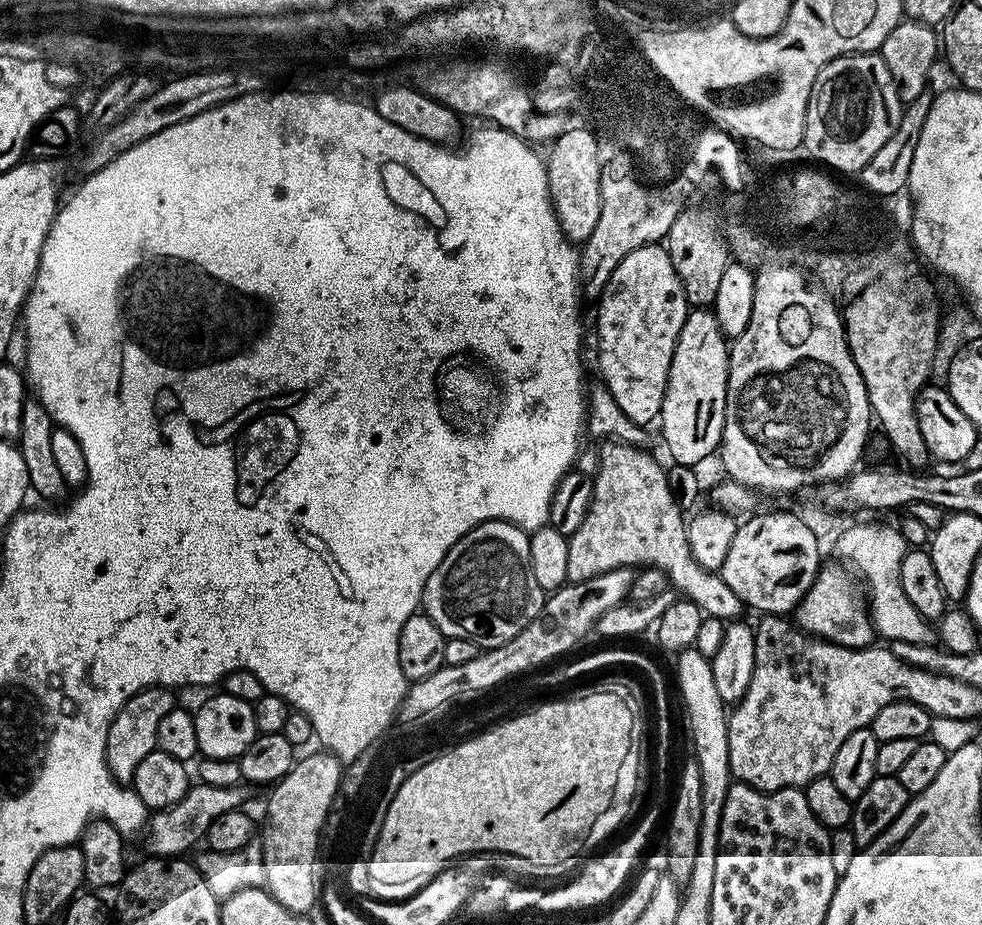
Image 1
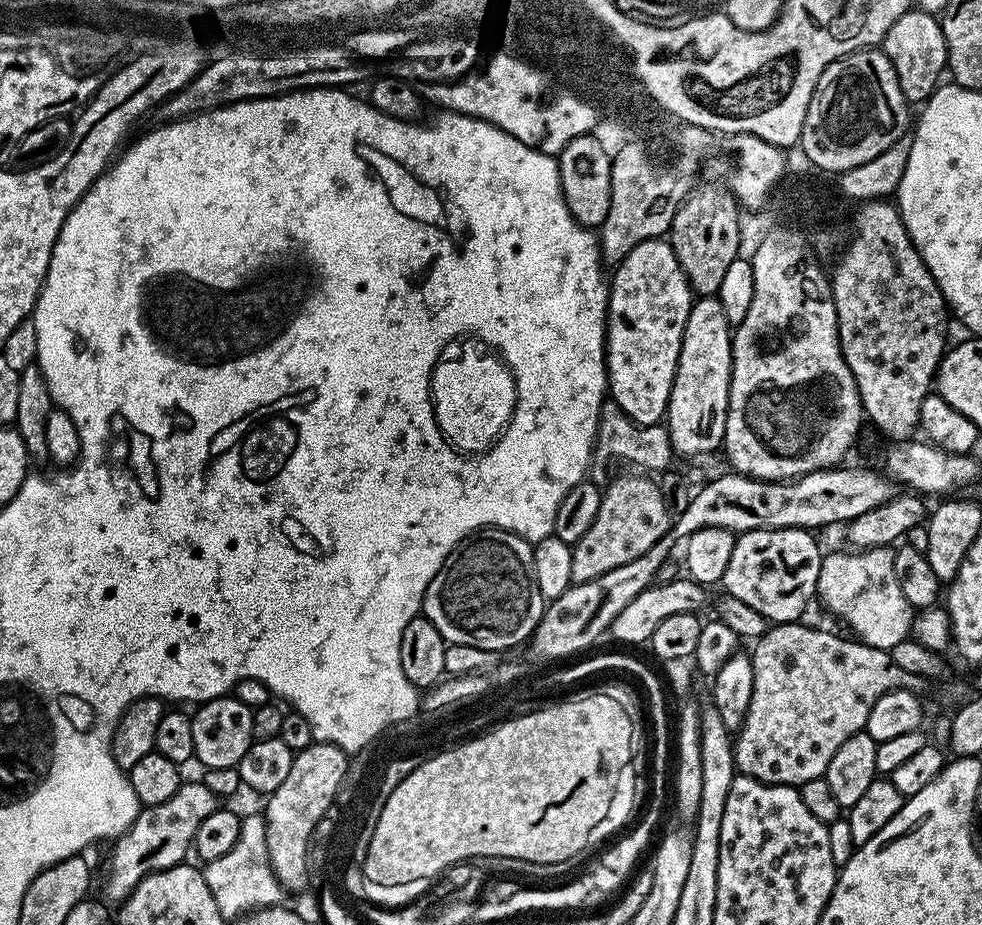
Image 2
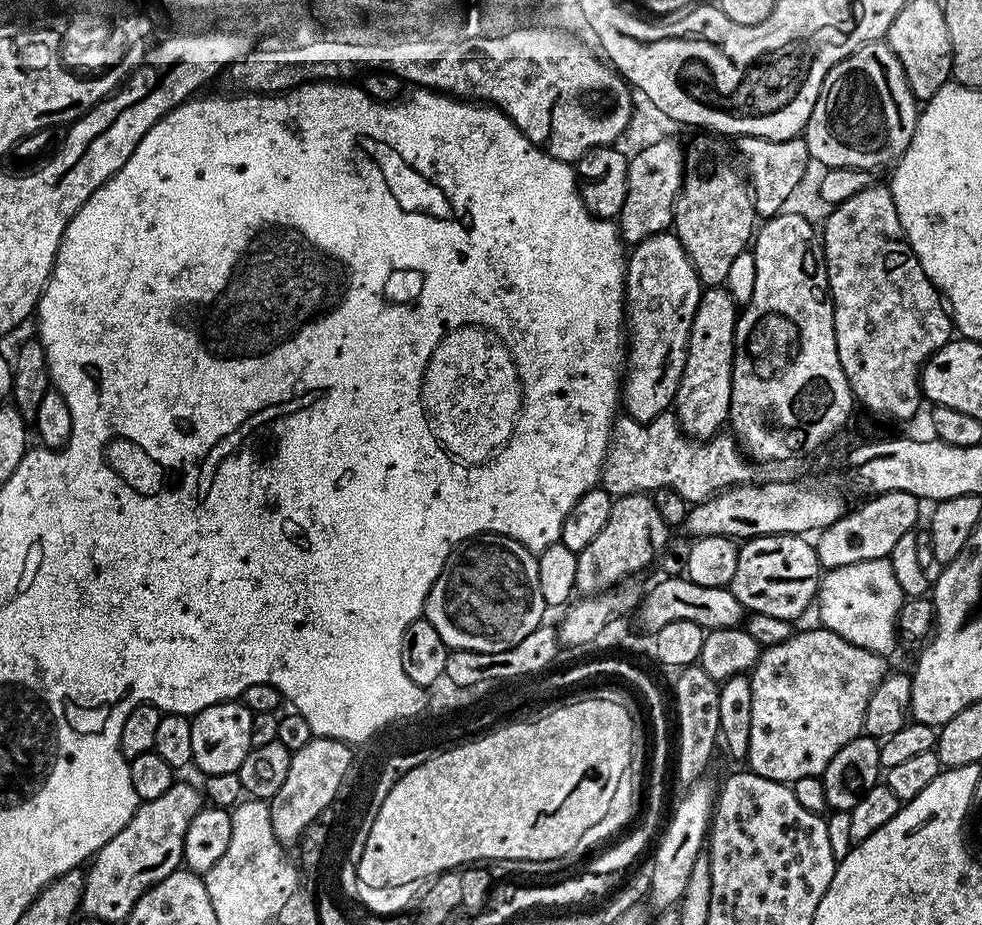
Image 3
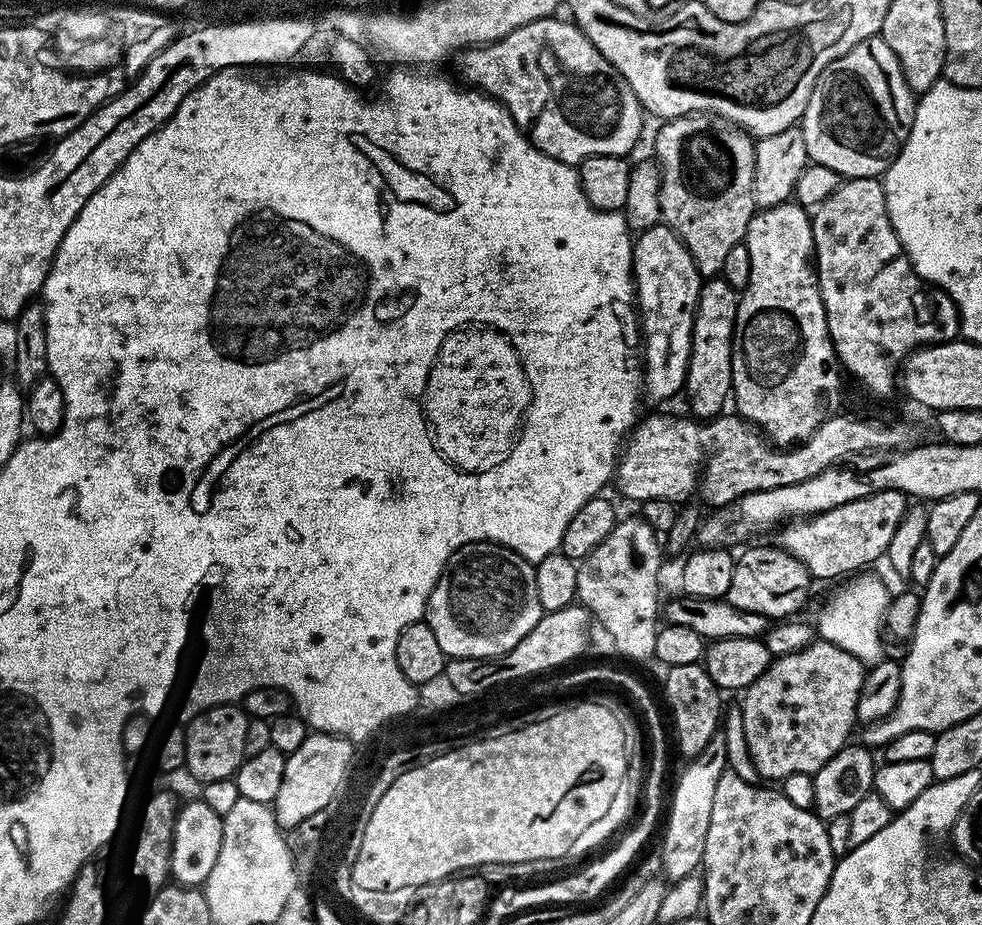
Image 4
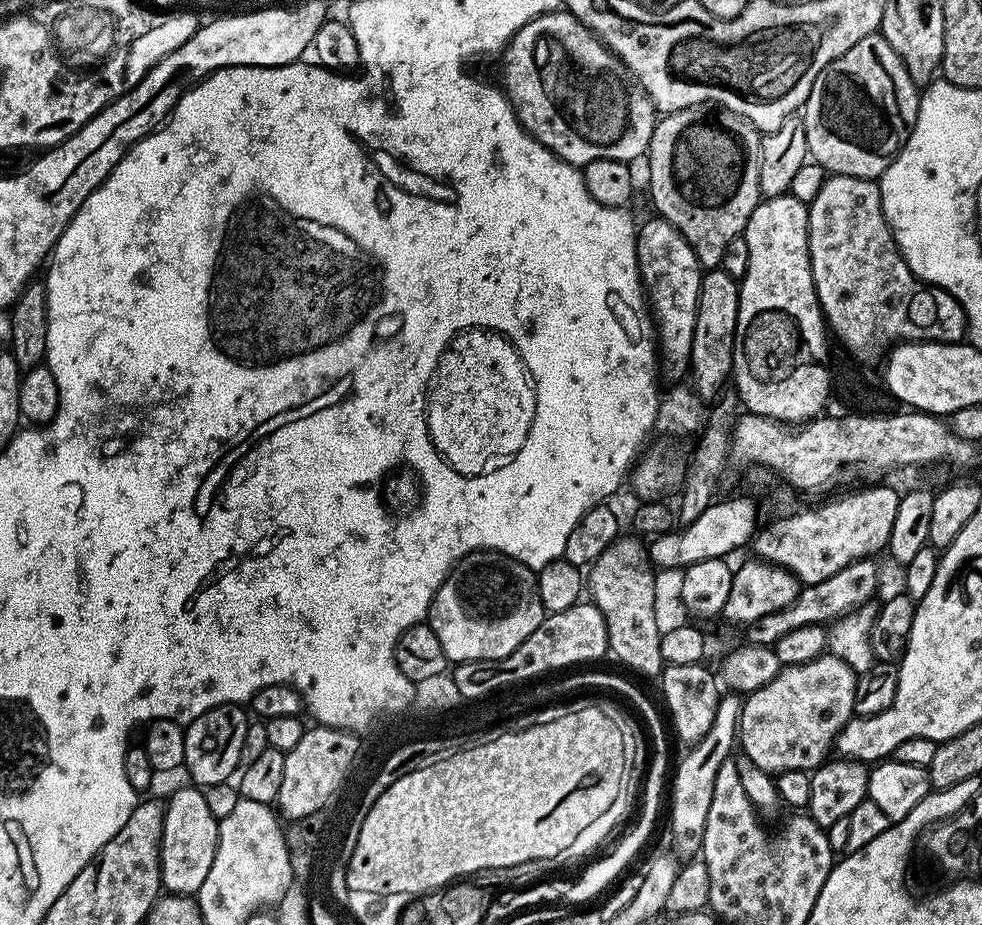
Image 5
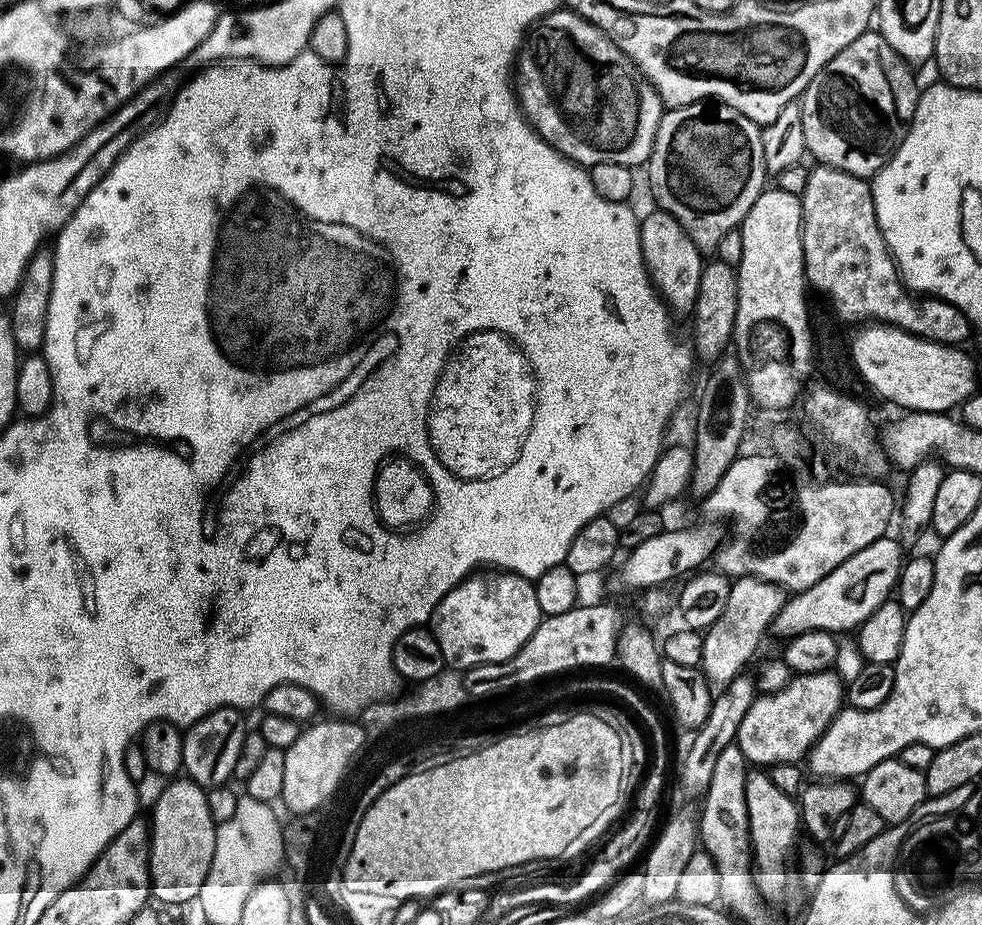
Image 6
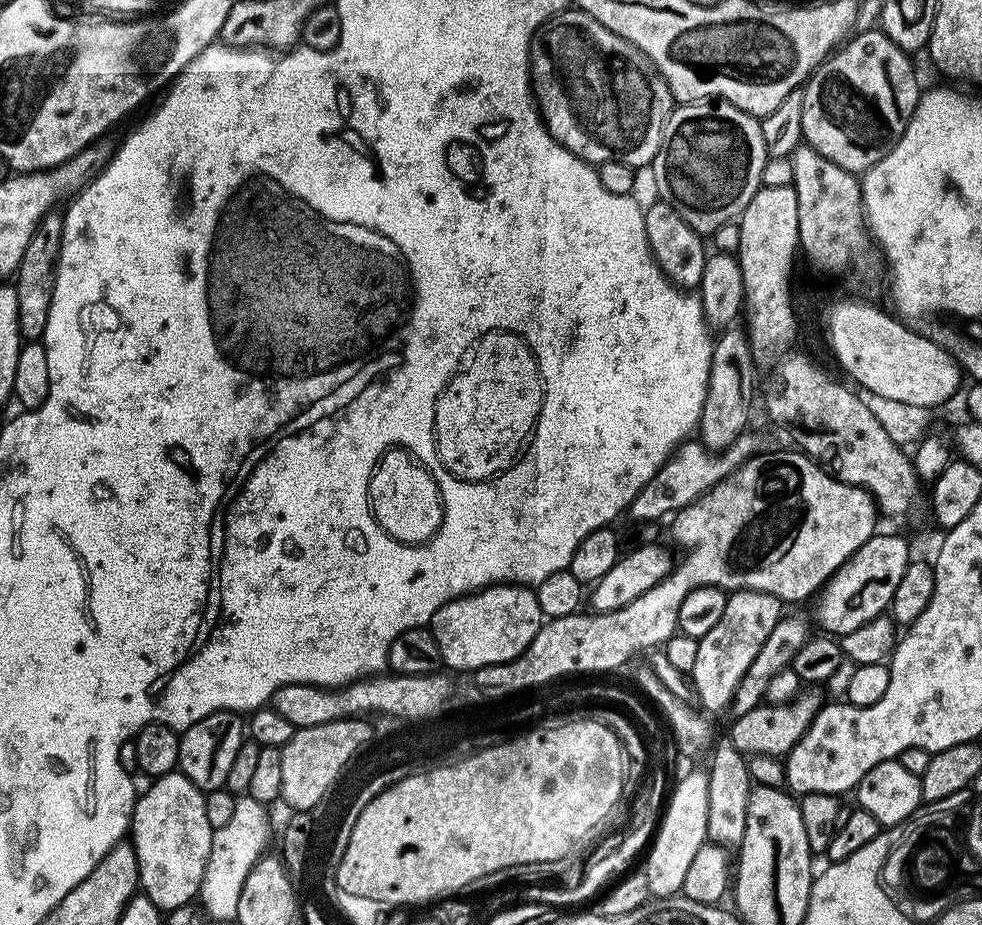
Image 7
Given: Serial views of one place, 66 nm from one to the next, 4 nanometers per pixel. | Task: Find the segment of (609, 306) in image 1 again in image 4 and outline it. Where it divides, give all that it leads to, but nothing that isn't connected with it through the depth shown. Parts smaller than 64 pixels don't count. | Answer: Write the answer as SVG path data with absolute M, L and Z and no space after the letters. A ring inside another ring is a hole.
M663 222L643 229L632 246L632 279L636 281L638 323L642 329L642 355L644 358L644 392L652 400L663 402L685 391L688 382L688 363L692 353L692 327L696 317L696 303L700 297L702 277L694 258L688 253L680 237Z

